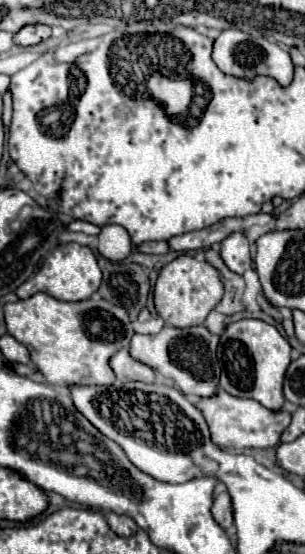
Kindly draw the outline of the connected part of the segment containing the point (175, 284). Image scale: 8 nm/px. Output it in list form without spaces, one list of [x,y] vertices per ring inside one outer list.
[[[178,256],[170,264],[166,264],[158,274],[158,280],[154,286],[154,306],[158,316],[166,324],[174,328],[190,328],[190,326],[200,326],[206,320],[206,316],[220,302],[222,294],[224,294],[224,288],[216,268],[192,256]]]

